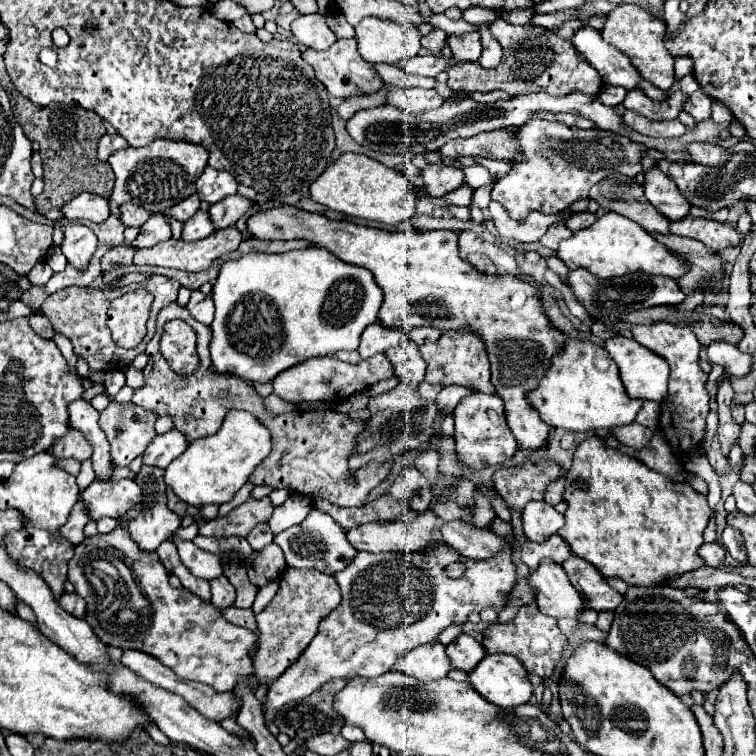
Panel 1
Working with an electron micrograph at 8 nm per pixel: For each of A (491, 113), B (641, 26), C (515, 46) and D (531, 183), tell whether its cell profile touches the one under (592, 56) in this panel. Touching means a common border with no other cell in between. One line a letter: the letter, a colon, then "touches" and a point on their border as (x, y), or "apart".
A: apart
B: touches (622, 52)
C: touches (586, 61)
D: apart

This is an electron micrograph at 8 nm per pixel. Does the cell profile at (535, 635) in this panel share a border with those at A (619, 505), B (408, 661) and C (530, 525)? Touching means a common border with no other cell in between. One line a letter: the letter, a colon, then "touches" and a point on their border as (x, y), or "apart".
A: apart
B: apart
C: apart

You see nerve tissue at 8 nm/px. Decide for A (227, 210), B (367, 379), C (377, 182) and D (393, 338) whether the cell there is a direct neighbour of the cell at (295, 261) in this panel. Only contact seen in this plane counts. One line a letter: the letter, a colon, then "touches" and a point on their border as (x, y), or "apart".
A: apart
B: touches (301, 362)
C: apart
D: touches (362, 333)

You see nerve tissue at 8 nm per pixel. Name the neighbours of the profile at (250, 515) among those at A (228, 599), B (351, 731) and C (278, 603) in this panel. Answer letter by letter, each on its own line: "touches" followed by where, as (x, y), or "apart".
A: apart
B: apart
C: apart

